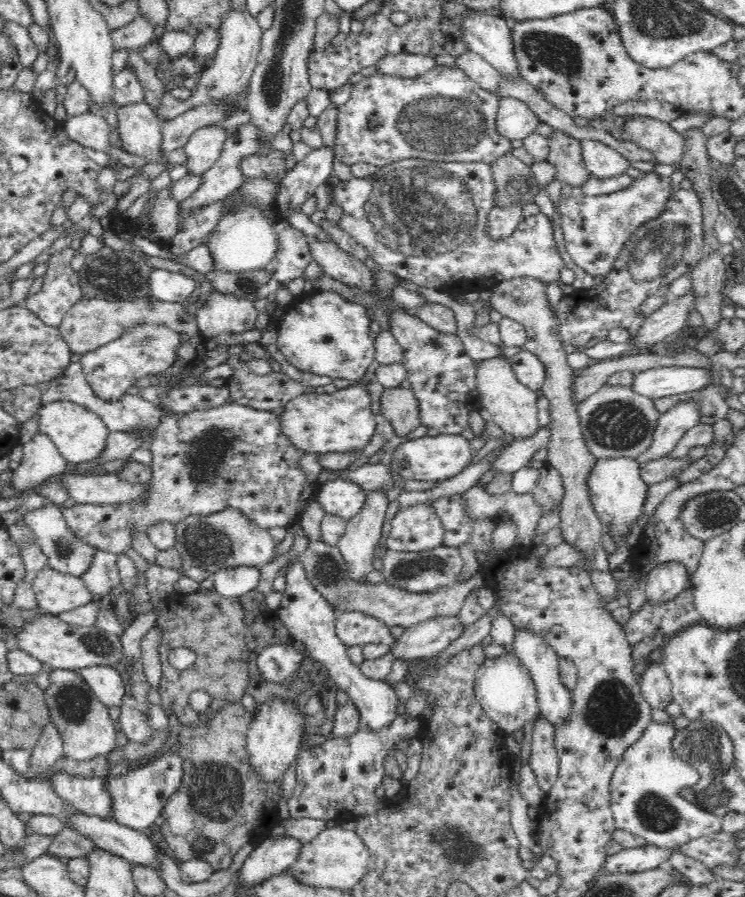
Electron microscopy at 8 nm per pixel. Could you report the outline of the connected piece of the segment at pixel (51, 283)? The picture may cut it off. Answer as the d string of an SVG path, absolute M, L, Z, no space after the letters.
M70 247L54 253L47 261L47 272L44 279L44 285L40 292L32 294L24 306L38 316L42 323L59 328L65 315L74 307L74 304L83 300L82 286L77 272L72 270L72 260L77 255L77 251L71 250Z

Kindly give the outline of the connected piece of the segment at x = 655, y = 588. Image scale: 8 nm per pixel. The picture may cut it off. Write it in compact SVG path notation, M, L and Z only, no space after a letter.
M666 562L647 574L646 601L661 603L676 598L688 588L688 571L680 562Z

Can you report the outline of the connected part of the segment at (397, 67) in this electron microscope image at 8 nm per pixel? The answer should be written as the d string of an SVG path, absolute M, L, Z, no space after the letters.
M386 54L376 64L378 72L401 78L417 78L436 66L433 56L423 54Z

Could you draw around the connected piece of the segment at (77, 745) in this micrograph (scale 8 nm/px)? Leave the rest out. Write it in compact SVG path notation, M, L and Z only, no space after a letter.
M51 669L51 683L44 690L44 699L50 711L49 718L58 727L66 757L78 761L90 761L110 755L116 746L116 728L110 719L108 707L92 692L78 671Z

